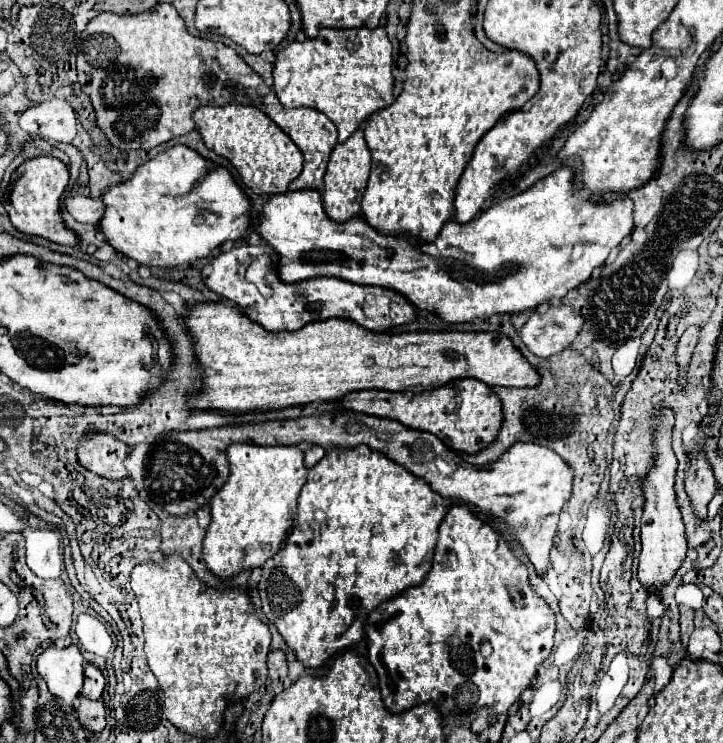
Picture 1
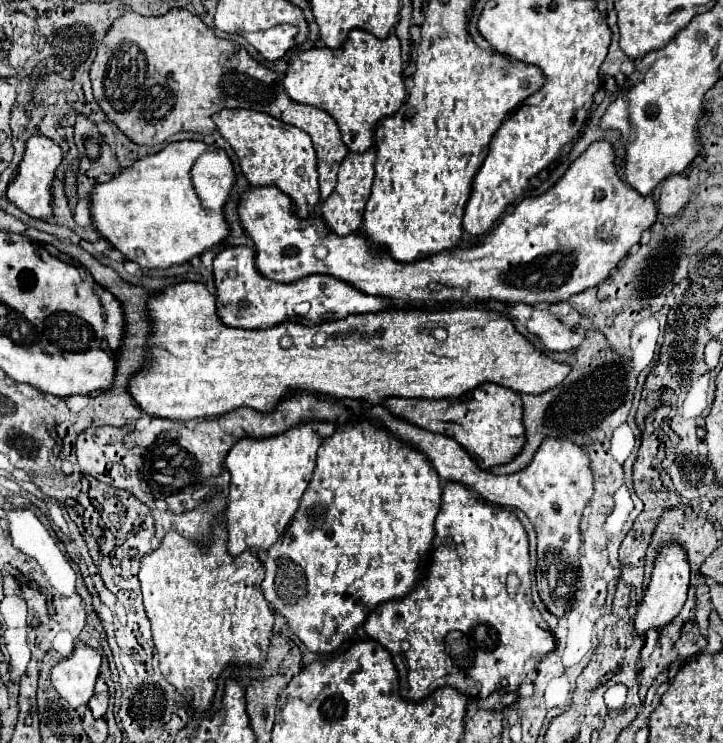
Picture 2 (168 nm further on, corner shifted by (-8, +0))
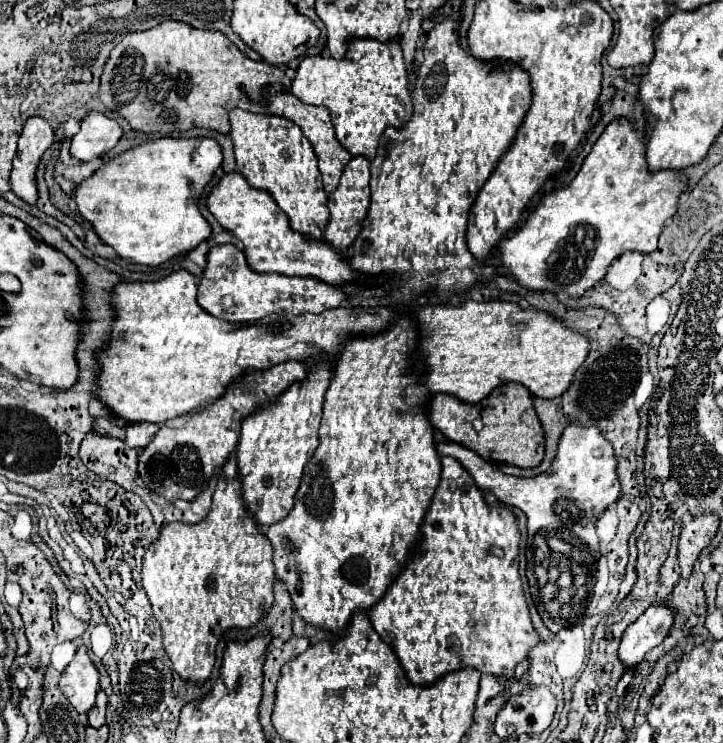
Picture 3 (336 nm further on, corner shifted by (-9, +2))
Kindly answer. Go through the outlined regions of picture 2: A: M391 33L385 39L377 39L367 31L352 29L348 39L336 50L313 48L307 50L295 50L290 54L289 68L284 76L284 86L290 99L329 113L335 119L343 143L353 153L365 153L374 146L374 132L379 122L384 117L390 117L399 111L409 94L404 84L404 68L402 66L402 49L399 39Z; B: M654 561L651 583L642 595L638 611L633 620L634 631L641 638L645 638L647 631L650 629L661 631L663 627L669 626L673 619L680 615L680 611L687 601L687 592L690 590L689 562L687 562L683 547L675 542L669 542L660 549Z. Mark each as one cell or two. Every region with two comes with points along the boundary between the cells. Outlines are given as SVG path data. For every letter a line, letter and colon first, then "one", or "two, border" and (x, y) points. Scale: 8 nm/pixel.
A: one
B: one

